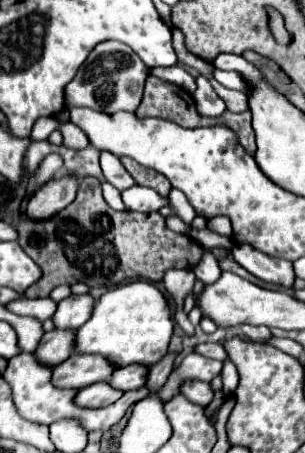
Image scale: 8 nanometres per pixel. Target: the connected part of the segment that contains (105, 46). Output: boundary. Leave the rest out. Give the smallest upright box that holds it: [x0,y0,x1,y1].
[66,40,150,114]

